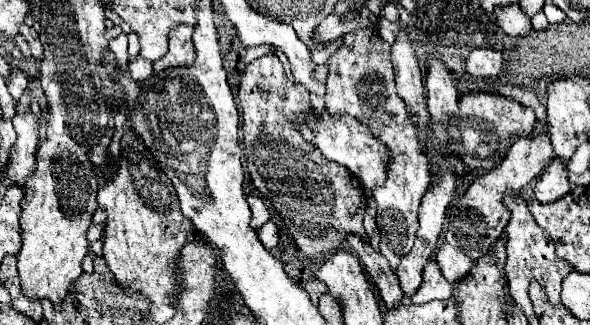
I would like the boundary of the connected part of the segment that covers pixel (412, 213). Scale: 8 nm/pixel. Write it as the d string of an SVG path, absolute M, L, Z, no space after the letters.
M362 28L344 36L344 46L328 60L326 90L326 110L330 116L354 116L394 152L394 160L390 160L388 166L388 178L384 186L374 190L374 200L378 204L376 218L382 236L380 254L386 256L390 268L396 270L402 256L406 256L414 244L414 232L418 230L418 208L426 188L430 186L430 164L422 144L418 142L412 116L396 94L390 46L380 38L376 28Z

